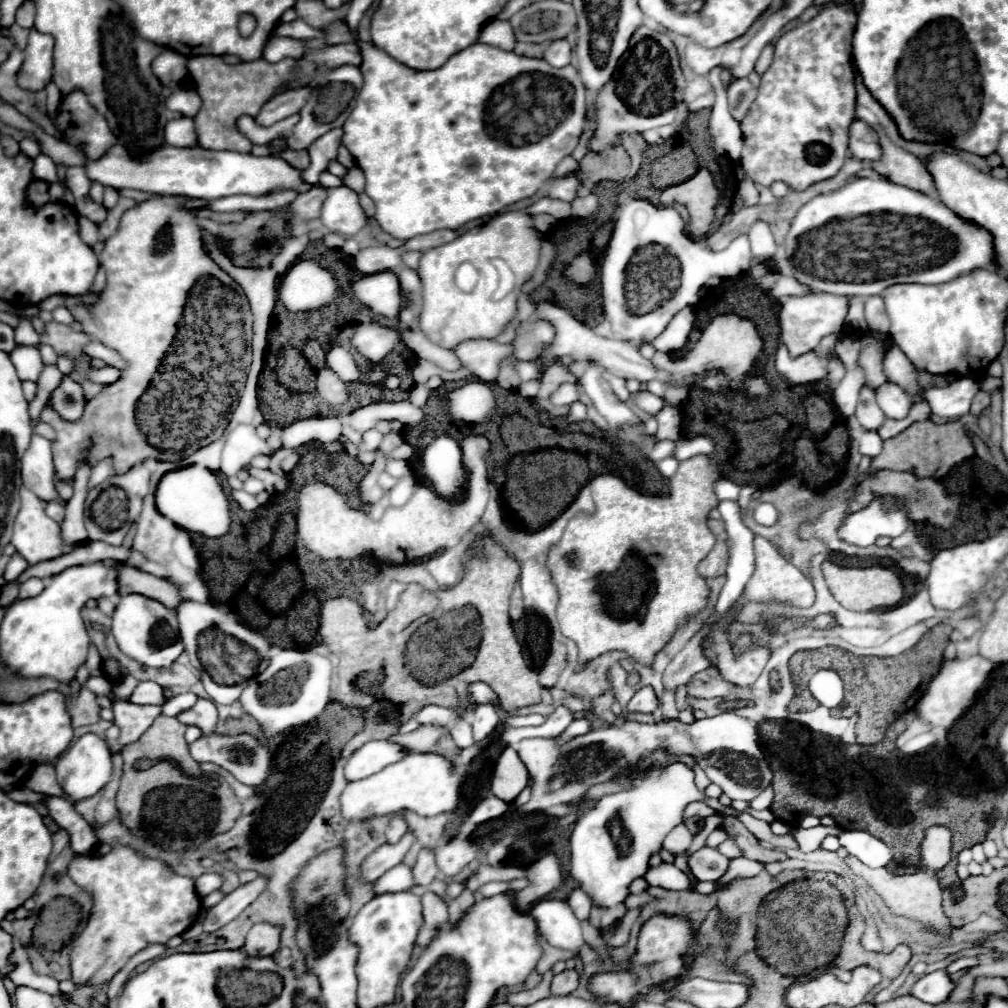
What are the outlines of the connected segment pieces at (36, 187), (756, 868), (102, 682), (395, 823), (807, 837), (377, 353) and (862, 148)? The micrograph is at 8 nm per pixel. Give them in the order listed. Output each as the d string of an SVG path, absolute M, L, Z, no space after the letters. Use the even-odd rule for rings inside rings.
M41 179L31 181L31 185L27 189L27 201L35 207L49 203L49 183L41 181Z
M737 857L737 859L731 859L729 861L727 871L715 883L717 885L725 885L725 883L729 883L735 877L755 877L763 869L765 869L765 865L761 865L759 861L751 861L751 859L745 859L745 857Z
M91 675L85 683L83 683L89 691L93 691L95 695L107 695L109 693L109 681L103 675Z
M393 815L393 819L390 821L390 829L387 830L387 842L396 843L407 832L407 823L401 816Z
M817 825L817 827L813 827L813 829L793 827L793 831L791 831L791 837L797 841L799 851L803 851L803 853L817 851L819 845L821 845L821 841L823 841L827 835L839 835L839 829L837 829L837 827Z
M377 323L359 325L351 343L371 363L381 363L385 359L385 355L395 347L395 343L403 335L403 331L405 331L403 327L401 327L401 333L397 333L395 329L387 329Z
M859 119L853 121L849 129L849 151L855 159L861 159L861 161L881 159L881 145L879 145L877 133Z

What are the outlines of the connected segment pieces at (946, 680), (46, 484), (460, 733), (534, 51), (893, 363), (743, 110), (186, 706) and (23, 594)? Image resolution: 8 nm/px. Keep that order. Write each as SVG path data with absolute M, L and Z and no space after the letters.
M973 655L973 657L965 657L965 659L959 659L959 657L943 659L943 663L939 667L939 673L929 681L929 687L927 687L925 695L919 699L915 711L931 727L949 729L955 723L955 719L973 703L975 693L985 687L993 667L995 667L995 663L987 661L981 655Z
M35 433L31 437L31 445L27 453L23 455L23 467L21 467L23 485L43 501L49 499L57 501L59 497L55 497L53 475L55 475L55 467L51 457L51 441Z
M457 721L451 727L451 737L455 739L457 747L471 747L471 745L475 745L473 733L471 733L471 725L467 721Z
M517 43L515 45L515 53L527 55L527 57L543 57L541 45L531 45L531 43Z
M891 345L887 349L883 367L885 367L885 375L887 375L887 379L891 383L901 385L905 391L909 391L913 395L919 391L915 367L913 367L913 363L905 357L905 353L897 345Z
M755 71L749 77L737 79L727 87L729 109L735 121L743 121L743 117L747 115L757 97L757 89L759 89L759 75Z
M193 693L175 695L175 697L171 697L171 699L163 705L163 713L165 713L165 715L173 715L173 717L177 717L179 713L189 711L195 703L197 703L197 695L193 695Z
M29 579L29 581L25 581L25 583L21 585L19 597L17 597L17 599L29 599L29 597L35 597L35 595L39 595L43 589L45 589L45 585L43 585L41 579Z

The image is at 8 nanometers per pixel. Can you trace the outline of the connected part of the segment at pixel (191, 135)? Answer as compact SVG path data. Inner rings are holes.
M191 117L173 119L165 125L165 143L173 147L191 147L197 143L195 125Z

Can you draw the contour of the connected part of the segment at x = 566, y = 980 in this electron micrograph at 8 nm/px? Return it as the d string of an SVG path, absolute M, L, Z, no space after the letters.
M565 969L557 973L551 981L551 995L569 995L579 985L579 975L575 969Z

